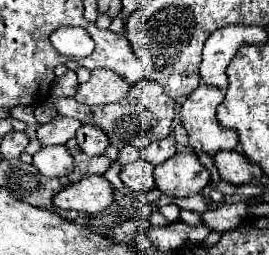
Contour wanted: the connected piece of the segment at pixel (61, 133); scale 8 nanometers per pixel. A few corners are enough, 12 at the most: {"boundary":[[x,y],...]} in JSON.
{"boundary":[[56,116],[36,130],[42,146],[66,144],[78,120]]}

